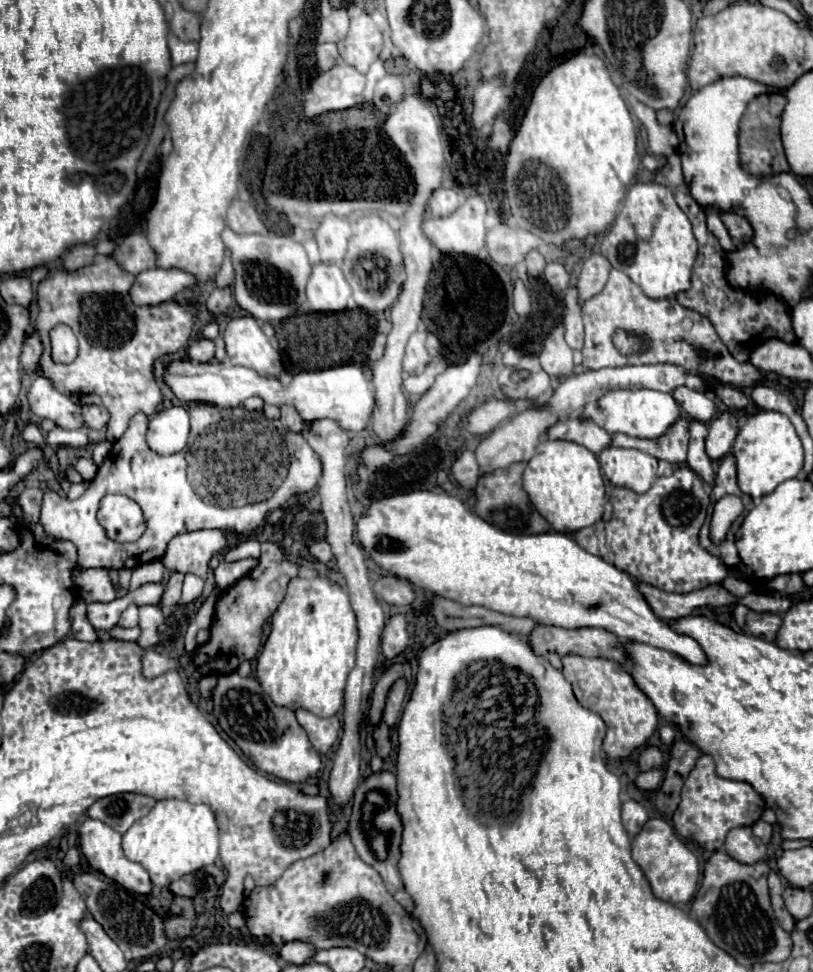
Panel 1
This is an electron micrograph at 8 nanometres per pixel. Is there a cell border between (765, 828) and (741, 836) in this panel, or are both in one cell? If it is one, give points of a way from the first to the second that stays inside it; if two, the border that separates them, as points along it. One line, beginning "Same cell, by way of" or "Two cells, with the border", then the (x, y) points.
Two cells, with the border (751, 826), (754, 835), (756, 835), (756, 837), (759, 837), (762, 841), (764, 841), (764, 843), (768, 844)

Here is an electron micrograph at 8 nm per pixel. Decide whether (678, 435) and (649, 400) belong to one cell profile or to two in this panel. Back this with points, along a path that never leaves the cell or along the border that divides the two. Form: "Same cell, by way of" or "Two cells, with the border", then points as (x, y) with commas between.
Two cells, with the border (627, 435), (637, 437), (638, 439), (660, 439), (682, 417)

